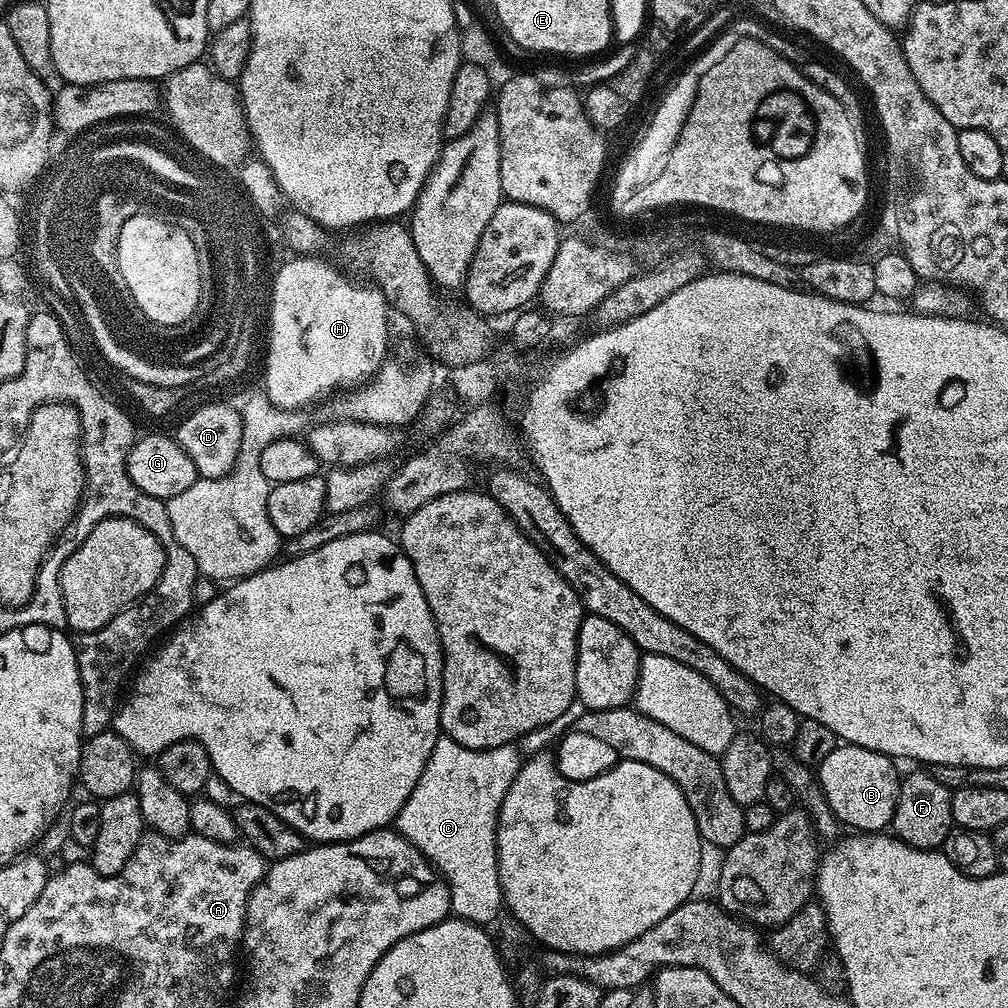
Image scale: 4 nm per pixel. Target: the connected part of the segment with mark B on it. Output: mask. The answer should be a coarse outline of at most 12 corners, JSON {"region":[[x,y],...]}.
{"region":[[837,743],[818,781],[839,823],[884,832],[902,777],[893,757]]}

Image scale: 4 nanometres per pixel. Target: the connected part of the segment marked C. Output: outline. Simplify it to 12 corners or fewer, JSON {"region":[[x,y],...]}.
{"region":[[442,734],[394,821],[451,915],[504,908],[496,820],[522,757]]}

